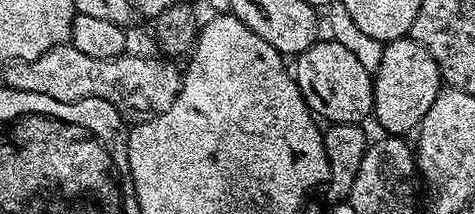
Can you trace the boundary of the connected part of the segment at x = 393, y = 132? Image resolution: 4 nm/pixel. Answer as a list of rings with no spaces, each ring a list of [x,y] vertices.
[[[410,36],[398,38],[386,43],[381,56],[381,64],[373,76],[375,83],[374,121],[384,126],[391,136],[407,136],[423,121],[425,112],[433,108],[433,100],[437,100],[444,80],[439,75],[439,65],[433,56],[421,44],[417,44]]]

